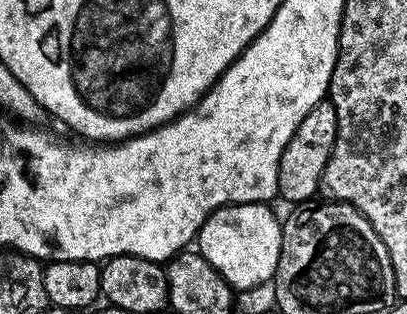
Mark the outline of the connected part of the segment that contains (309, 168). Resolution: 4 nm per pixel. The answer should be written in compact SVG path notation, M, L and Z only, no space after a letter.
M329 98L322 100L308 114L304 114L304 122L296 126L296 134L284 146L280 166L278 167L278 196L291 200L294 204L302 204L315 195L319 195L322 187L324 166L328 166L328 158L332 154L332 146L336 142L336 106L332 106Z

